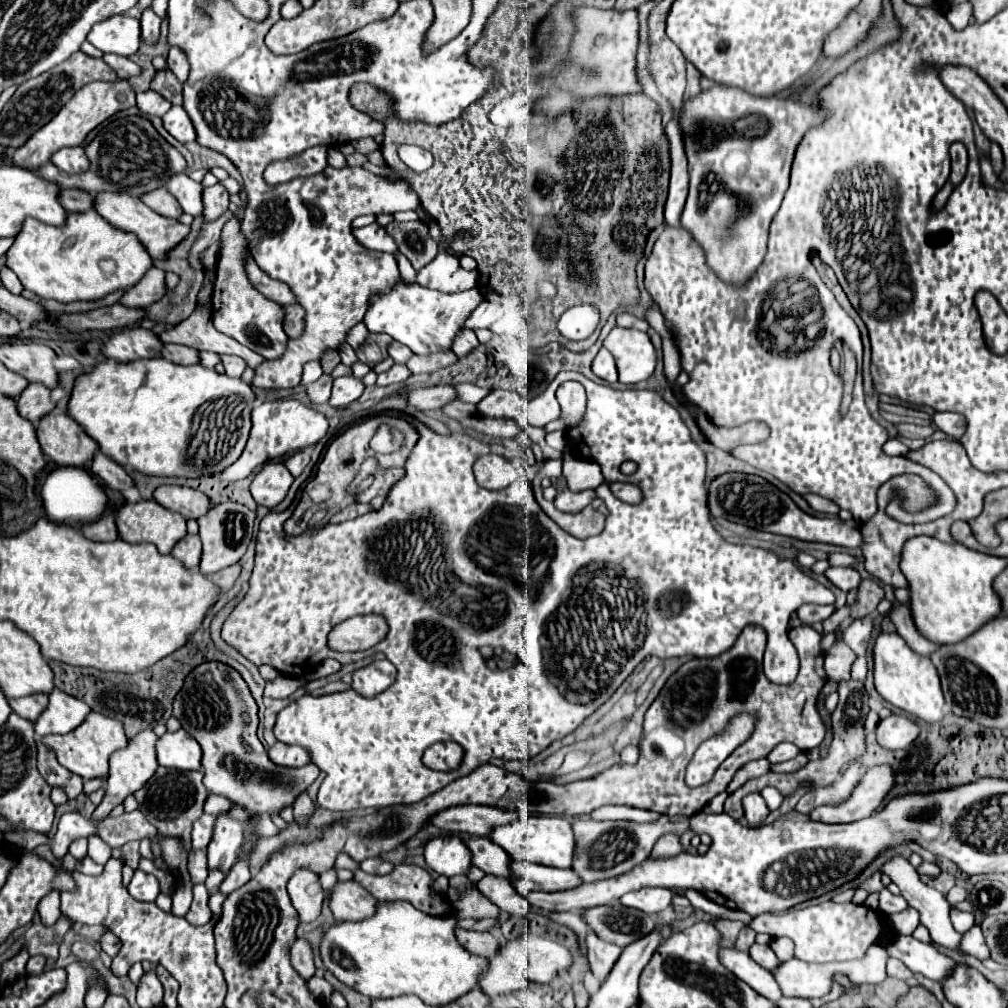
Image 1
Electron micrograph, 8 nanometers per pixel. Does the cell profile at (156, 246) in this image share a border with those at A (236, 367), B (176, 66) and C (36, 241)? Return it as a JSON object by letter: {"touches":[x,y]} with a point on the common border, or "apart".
{"A":"apart","B":"apart","C":{"touches":[124,231]}}

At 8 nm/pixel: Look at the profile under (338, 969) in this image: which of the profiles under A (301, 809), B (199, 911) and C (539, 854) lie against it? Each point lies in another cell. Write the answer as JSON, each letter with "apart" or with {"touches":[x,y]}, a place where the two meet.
{"A":"apart","B":"apart","C":"apart"}

